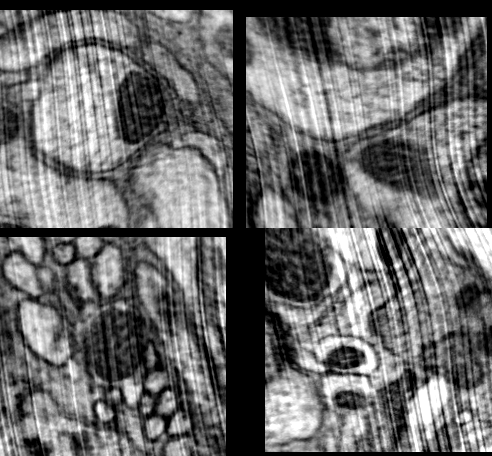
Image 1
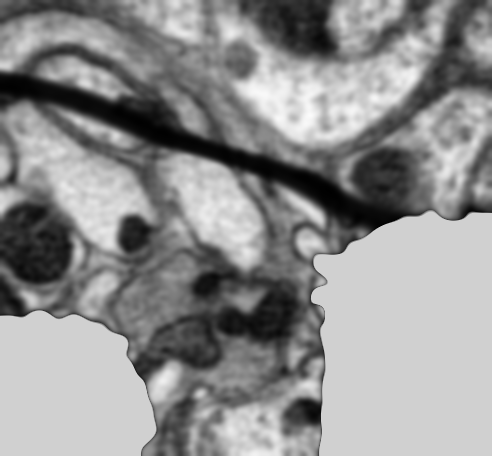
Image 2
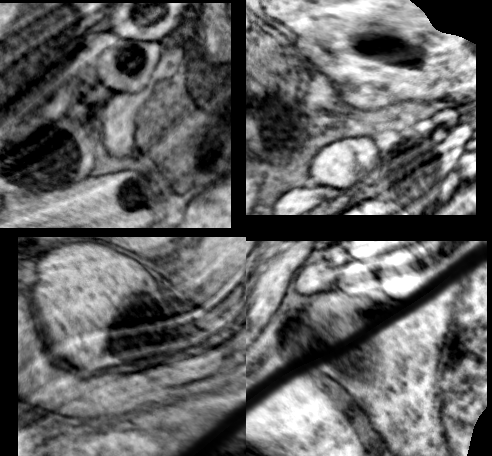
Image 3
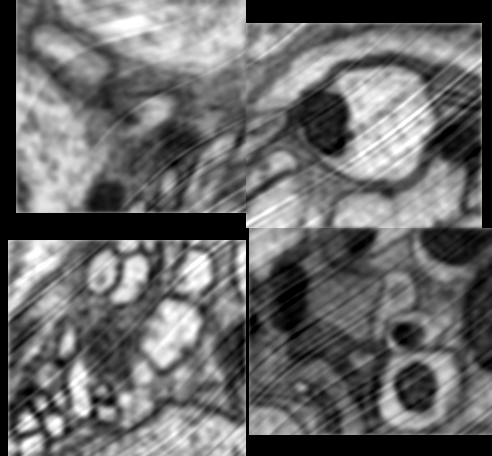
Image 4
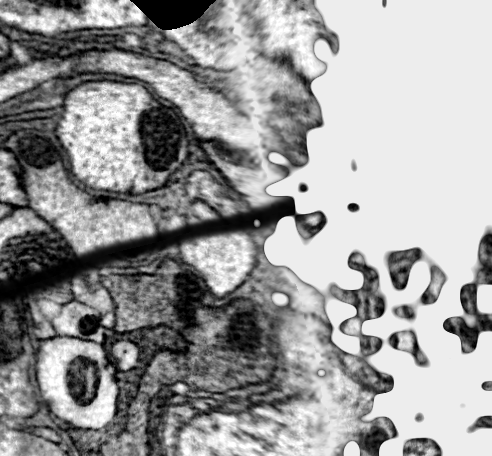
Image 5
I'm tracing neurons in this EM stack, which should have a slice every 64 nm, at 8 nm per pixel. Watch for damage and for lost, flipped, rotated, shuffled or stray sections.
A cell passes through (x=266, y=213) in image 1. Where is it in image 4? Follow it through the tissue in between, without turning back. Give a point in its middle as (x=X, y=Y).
(x=222, y=145)

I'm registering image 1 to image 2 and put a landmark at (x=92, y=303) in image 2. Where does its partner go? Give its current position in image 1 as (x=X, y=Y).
(x=358, y=319)

